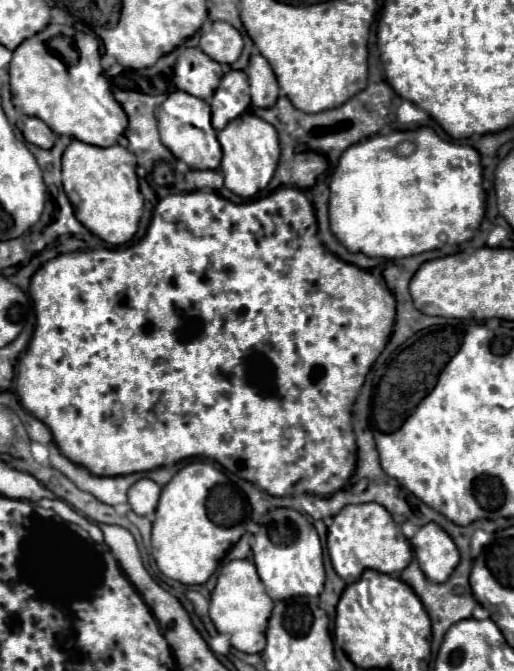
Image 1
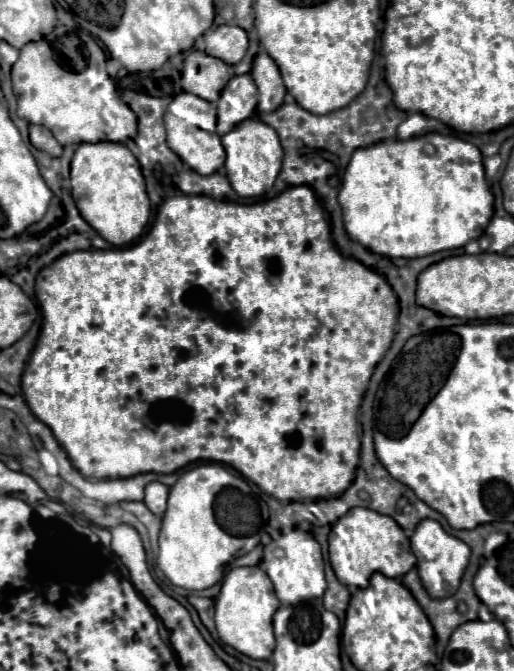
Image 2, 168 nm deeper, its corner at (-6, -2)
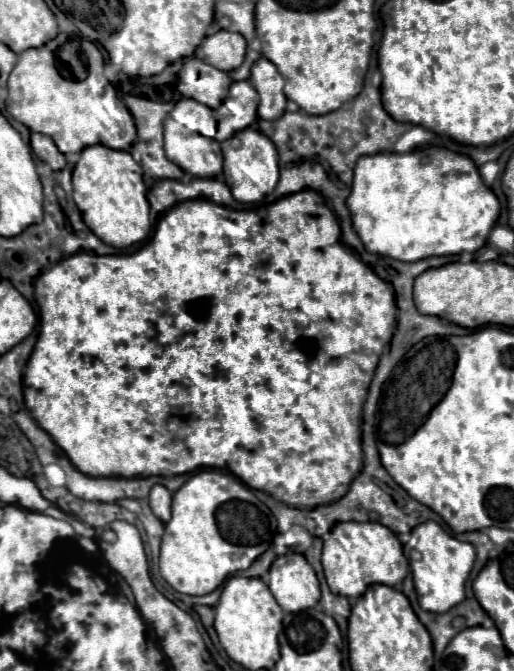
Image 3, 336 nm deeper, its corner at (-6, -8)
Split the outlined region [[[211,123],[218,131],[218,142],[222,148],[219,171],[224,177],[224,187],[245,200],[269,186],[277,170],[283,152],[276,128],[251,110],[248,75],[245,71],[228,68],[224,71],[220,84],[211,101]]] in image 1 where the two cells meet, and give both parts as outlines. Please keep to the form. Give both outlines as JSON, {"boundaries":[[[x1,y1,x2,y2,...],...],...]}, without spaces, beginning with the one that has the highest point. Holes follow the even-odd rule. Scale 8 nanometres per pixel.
{"boundaries":[[[228,68,211,101,211,123,216,131,223,130,234,118,251,110,248,75]],[[252,110,240,114,229,122,223,130,218,131,218,142,222,148,222,160,219,171,224,177,224,187,245,200,256,195,269,186,277,170,283,152,276,128,253,113]]]}

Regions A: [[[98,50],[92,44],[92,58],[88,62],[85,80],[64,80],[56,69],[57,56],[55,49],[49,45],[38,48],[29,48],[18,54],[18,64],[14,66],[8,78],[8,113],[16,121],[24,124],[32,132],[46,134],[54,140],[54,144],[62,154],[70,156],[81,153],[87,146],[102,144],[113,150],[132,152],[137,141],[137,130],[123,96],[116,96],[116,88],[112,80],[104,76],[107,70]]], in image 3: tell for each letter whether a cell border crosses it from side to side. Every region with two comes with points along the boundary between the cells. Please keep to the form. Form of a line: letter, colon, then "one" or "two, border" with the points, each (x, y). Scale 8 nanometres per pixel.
A: one

